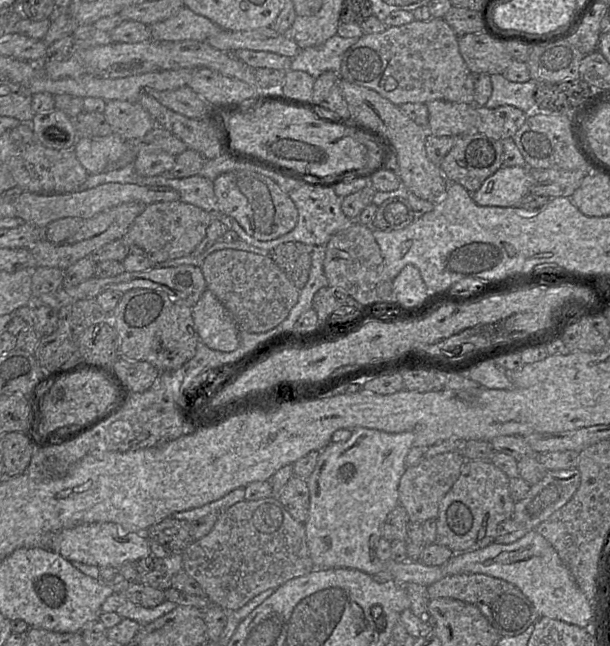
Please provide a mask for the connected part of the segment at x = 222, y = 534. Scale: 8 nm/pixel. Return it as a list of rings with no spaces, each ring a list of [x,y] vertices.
[[[274,494],[271,497],[256,501],[243,500],[226,509],[220,514],[218,521],[207,535],[199,540],[194,540],[182,551],[182,560],[183,570],[201,585],[209,601],[228,611],[236,611],[265,590],[278,588],[291,579],[308,575],[315,569],[307,545],[305,524],[294,519],[277,498],[277,495]]]

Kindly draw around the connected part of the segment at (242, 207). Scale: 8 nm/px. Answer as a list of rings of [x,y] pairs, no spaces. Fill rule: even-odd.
[[[234,170],[213,180],[218,212],[233,217],[247,234],[260,241],[276,239],[290,232],[298,220],[298,211],[290,196],[271,178],[257,172]]]

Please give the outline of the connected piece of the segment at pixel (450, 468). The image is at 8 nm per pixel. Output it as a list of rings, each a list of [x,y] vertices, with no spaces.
[[[451,451],[426,458],[416,466],[407,467],[399,483],[399,504],[407,511],[410,522],[423,524],[429,519],[437,519],[439,503],[459,477],[462,466],[466,461],[459,451]]]

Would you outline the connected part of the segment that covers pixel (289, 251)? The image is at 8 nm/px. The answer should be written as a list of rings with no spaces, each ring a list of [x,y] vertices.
[[[282,243],[269,251],[269,257],[298,290],[305,286],[311,269],[311,255],[304,243]]]

